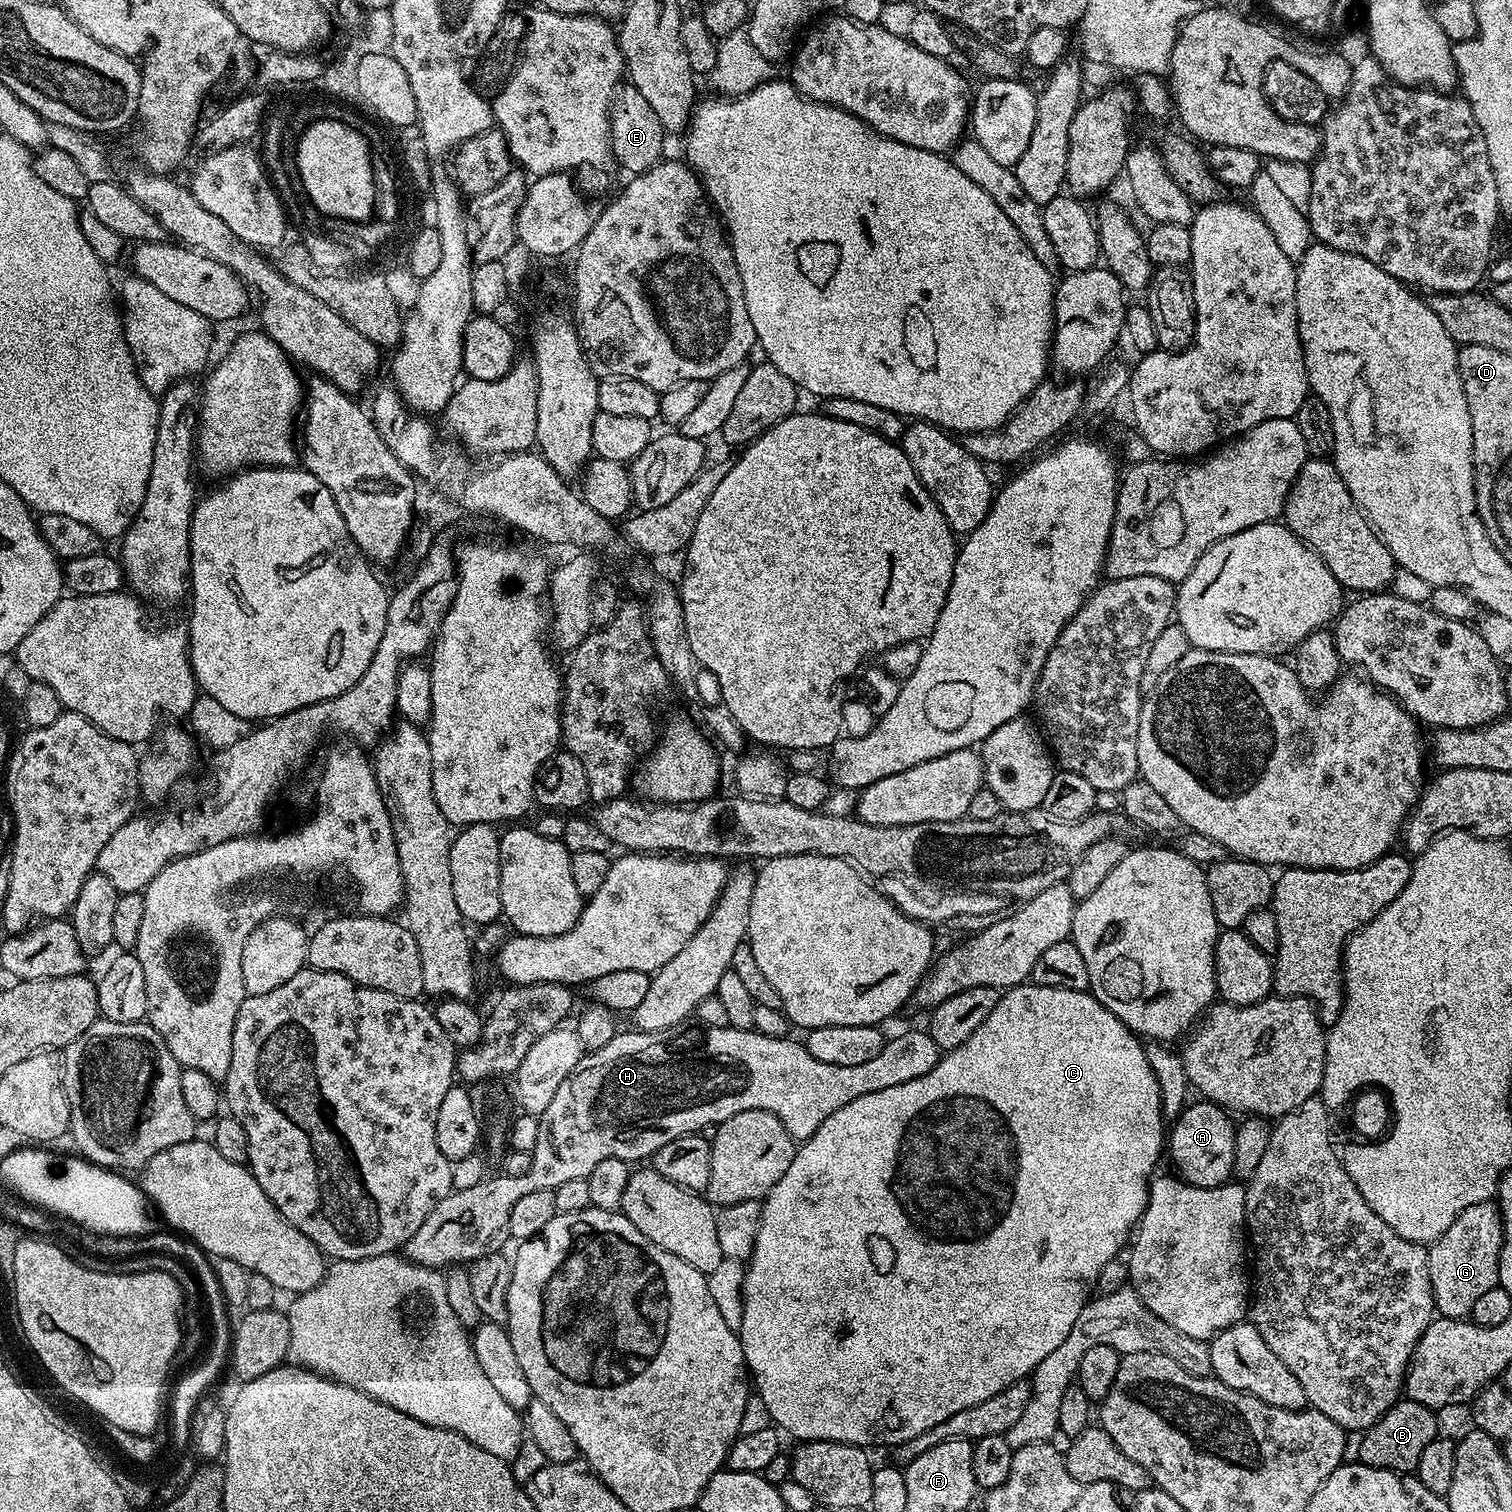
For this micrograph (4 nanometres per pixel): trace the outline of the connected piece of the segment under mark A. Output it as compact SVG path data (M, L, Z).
M1189 1103L1176 1117L1166 1136L1166 1152L1172 1155L1175 1175L1181 1180L1198 1187L1216 1188L1229 1183L1232 1176L1236 1124L1217 1104L1199 1103Z

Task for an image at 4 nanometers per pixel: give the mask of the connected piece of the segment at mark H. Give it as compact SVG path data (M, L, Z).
M697 1027L675 1034L620 1030L614 1038L610 1038L605 1048L587 1053L566 1082L558 1086L550 1106L546 1106L538 1118L538 1142L531 1152L530 1170L521 1176L497 1174L493 1180L492 1177L485 1178L478 1182L478 1186L470 1186L470 1190L454 1190L442 1198L442 1202L430 1210L430 1218L414 1230L414 1238L404 1244L403 1255L413 1264L437 1270L471 1265L472 1261L501 1251L505 1247L503 1244L509 1243L510 1214L518 1198L524 1194L534 1194L534 1190L552 1190L574 1178L586 1180L598 1162L610 1158L625 1162L647 1161L655 1152L662 1150L666 1142L703 1133L734 1114L742 1114L742 1110L766 1110L774 1114L774 1118L786 1126L793 1140L803 1142L815 1134L818 1126L822 1126L834 1110L842 1110L846 1102L854 1102L854 1098L862 1098L862 1094L878 1094L878 1090L902 1086L902 1082L922 1078L934 1070L942 1055L942 1049L936 1045L934 1038L930 1038L927 1031L920 1030L904 1032L893 1040L892 1037L885 1039L882 1054L871 1062L862 1062L858 1066L826 1066L826 1062L818 1062L818 1058L814 1058L814 1054L810 1054L799 1039L768 1037L752 1028Z

